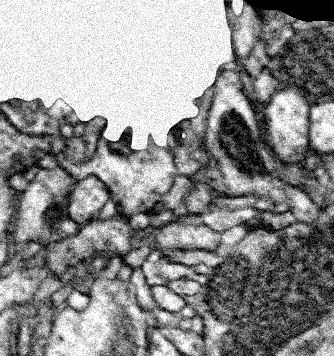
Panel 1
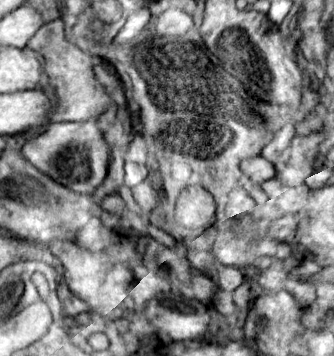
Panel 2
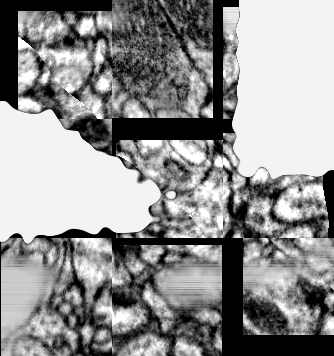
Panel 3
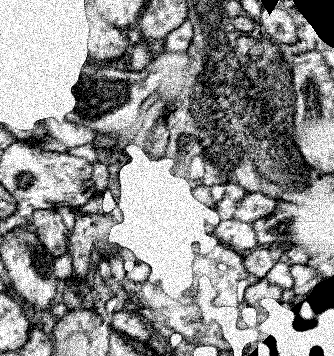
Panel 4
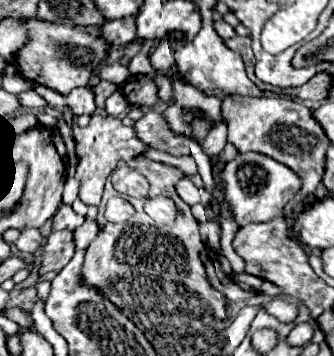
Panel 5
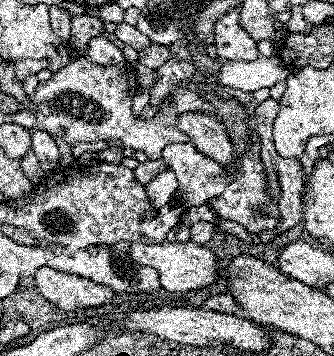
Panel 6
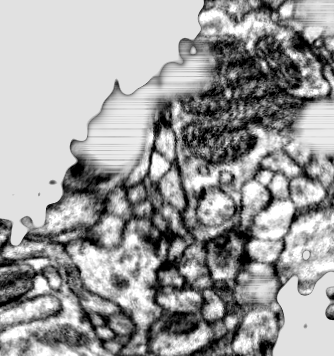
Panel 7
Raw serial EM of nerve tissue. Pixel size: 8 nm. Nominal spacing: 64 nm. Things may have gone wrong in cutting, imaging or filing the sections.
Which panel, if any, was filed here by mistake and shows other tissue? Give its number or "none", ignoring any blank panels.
6

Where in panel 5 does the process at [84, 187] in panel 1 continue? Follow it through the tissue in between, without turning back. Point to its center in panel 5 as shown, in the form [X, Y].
[140, 89]

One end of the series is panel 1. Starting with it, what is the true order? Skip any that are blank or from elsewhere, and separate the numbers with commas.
1, 4, 7, 2, 5, 3

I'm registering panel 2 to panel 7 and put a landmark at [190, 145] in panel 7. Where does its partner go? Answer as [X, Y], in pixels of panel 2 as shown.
[174, 144]

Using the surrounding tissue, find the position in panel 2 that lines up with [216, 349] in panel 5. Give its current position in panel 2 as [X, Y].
[152, 54]

